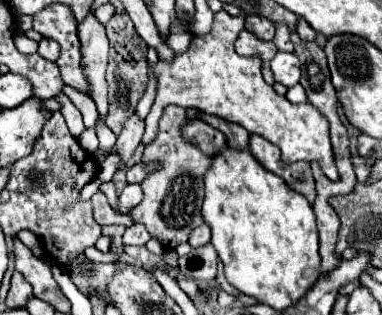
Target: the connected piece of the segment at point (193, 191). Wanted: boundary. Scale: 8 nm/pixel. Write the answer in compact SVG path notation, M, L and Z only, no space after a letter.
M168 105L160 117L158 133L150 145L144 149L142 161L152 162L152 159L162 163L160 171L154 171L144 179L141 187L144 201L134 207L128 215L134 223L146 225L148 233L158 239L166 251L174 251L176 245L186 243L192 229L202 225L200 205L202 205L202 173L210 165L210 157L198 151L196 145L182 139L180 127L186 123L186 109L178 105Z

